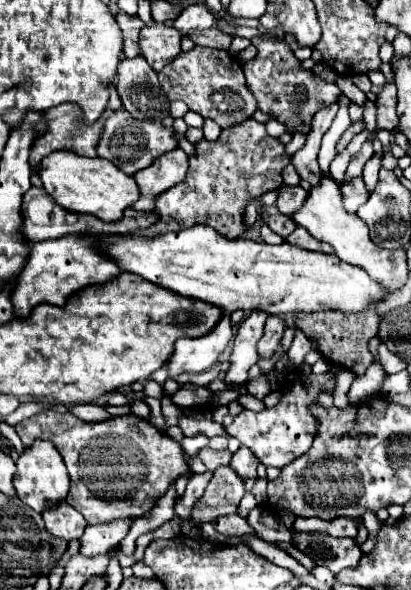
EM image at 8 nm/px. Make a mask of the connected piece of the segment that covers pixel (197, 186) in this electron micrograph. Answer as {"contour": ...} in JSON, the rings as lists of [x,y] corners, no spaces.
{"contour":[[[254,118],[222,130],[216,142],[202,140],[196,144],[196,154],[198,156],[190,158],[186,178],[156,198],[160,220],[144,230],[136,230],[136,236],[156,236],[184,230],[194,224],[206,224],[226,238],[240,238],[248,230],[244,226],[248,202],[278,188],[282,184],[282,170],[290,162],[284,154],[284,146],[276,138],[270,138],[264,124]]]}

